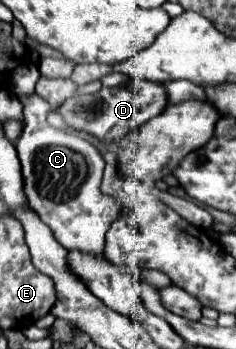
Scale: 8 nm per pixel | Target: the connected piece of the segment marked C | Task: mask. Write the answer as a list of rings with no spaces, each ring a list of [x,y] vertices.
[[[40,94],[20,96],[24,106],[24,132],[16,142],[16,152],[22,164],[22,178],[30,208],[46,222],[56,240],[68,250],[84,250],[102,254],[106,226],[118,218],[118,204],[100,192],[104,160],[98,150],[86,140],[48,126],[46,116],[50,102]]]

